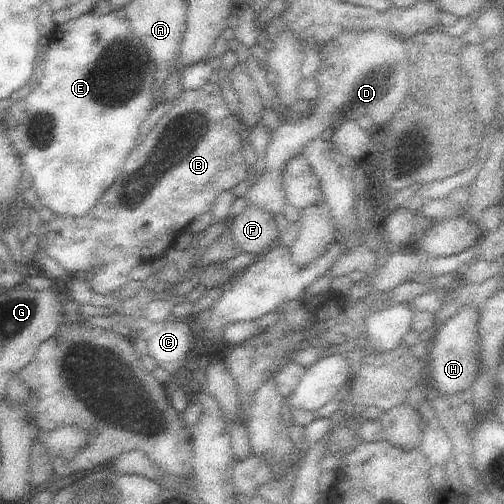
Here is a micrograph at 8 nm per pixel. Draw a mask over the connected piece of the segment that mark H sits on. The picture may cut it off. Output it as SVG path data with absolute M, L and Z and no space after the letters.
M461 306L438 329L429 343L431 350L431 378L433 386L443 392L443 396L455 394L457 398L463 390L471 388L477 370L479 370L479 338L477 338L477 320L479 309L473 306Z

